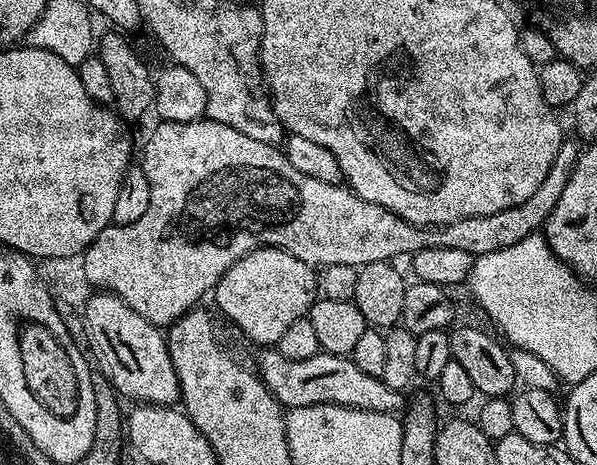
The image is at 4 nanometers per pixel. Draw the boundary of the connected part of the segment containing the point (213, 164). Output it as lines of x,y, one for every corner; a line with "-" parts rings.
209,117
188,121
187,123
162,121
157,125
159,127
147,137
146,144
143,147
141,144
140,147
140,155
142,151
140,166
148,177
148,189
152,189
152,201
148,201
148,213
144,213
144,217
140,217
140,221
132,221
132,225
111,225
106,227
86,246
86,250
82,252
81,256
84,261
84,273
91,288
118,295
132,309
136,309
136,313
140,313
140,317
144,317
159,329
169,328
170,324
176,322
181,315
187,315
188,312
195,310
201,304
198,302
205,295
207,298
208,293
213,292
214,286
218,284
220,277
224,275
227,269
240,257
248,254
249,251
256,250
258,247
279,247
288,253
292,253
292,257
300,257
300,261
309,263
315,269
321,269
328,265
352,265
360,268
366,263
388,263
398,261
401,255
412,257
420,249
461,249
463,253
475,257
484,253
496,253
496,249
508,249
508,245
516,245
516,241
524,241
524,237
541,232
545,228
552,209
556,209
556,201
560,201
560,193
564,193
564,185
568,185
568,177
572,177
572,169
578,164
580,154
580,143
577,138
563,138
560,149
556,153
556,161
552,165
552,169
548,169
548,177
544,177
544,181
540,181
540,189
536,189
536,193
532,193
532,197
528,197
528,201
524,201
512,209
500,209
500,213
464,217
451,223
444,223
441,227
421,227
420,224
408,221
372,201
364,201
345,185
328,185
324,181
315,181
313,177
308,177
308,173
300,173
300,169
296,169
288,162
285,154
277,146
264,141
252,141
252,137
244,137
244,133
240,133
240,129
232,129
232,125
224,125
220,121

